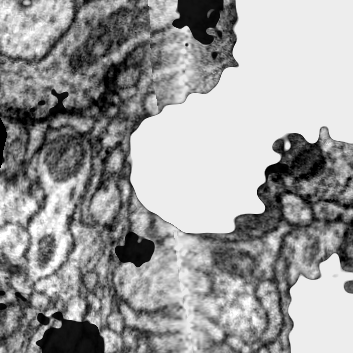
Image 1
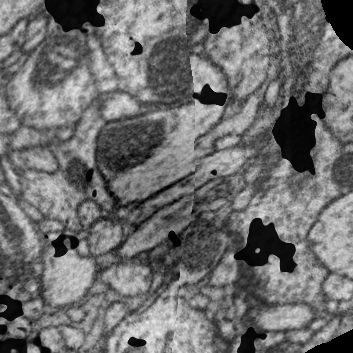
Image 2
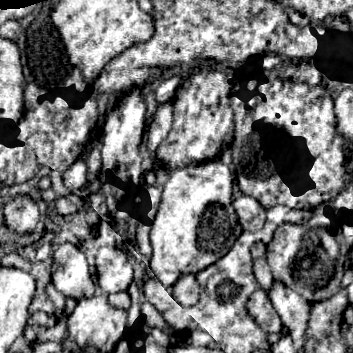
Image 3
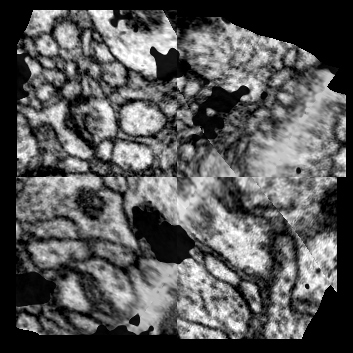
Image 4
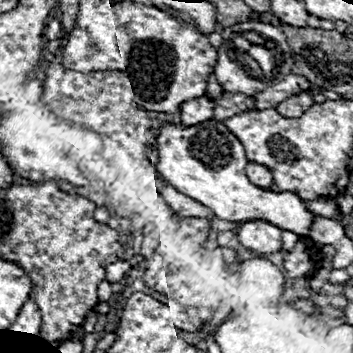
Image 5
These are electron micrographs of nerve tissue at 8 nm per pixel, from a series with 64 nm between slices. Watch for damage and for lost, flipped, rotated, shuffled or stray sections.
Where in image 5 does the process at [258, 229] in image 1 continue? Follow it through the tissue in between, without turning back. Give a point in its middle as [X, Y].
[205, 162]

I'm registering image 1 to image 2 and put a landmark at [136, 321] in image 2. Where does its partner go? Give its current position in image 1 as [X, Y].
[70, 233]

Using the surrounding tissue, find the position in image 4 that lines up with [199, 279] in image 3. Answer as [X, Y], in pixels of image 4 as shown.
[118, 189]

